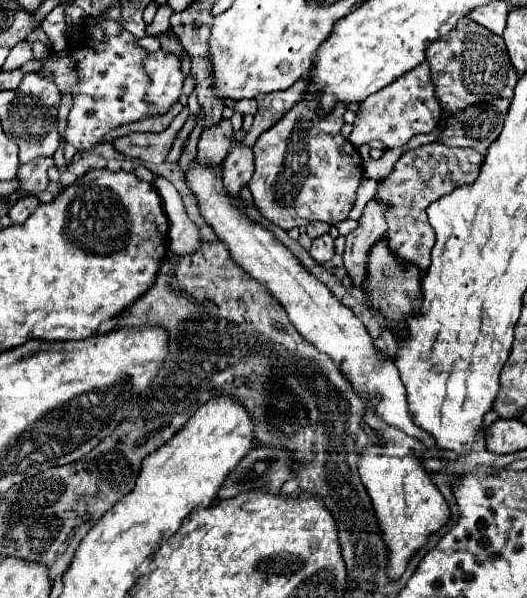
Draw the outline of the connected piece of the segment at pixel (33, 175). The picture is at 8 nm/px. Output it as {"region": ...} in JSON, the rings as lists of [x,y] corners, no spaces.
{"region":[[[41,158],[37,162],[25,164],[19,168],[17,172],[17,180],[19,180],[19,190],[27,192],[27,194],[39,194],[47,188],[49,178],[47,178],[47,168],[53,164],[53,158]]]}

